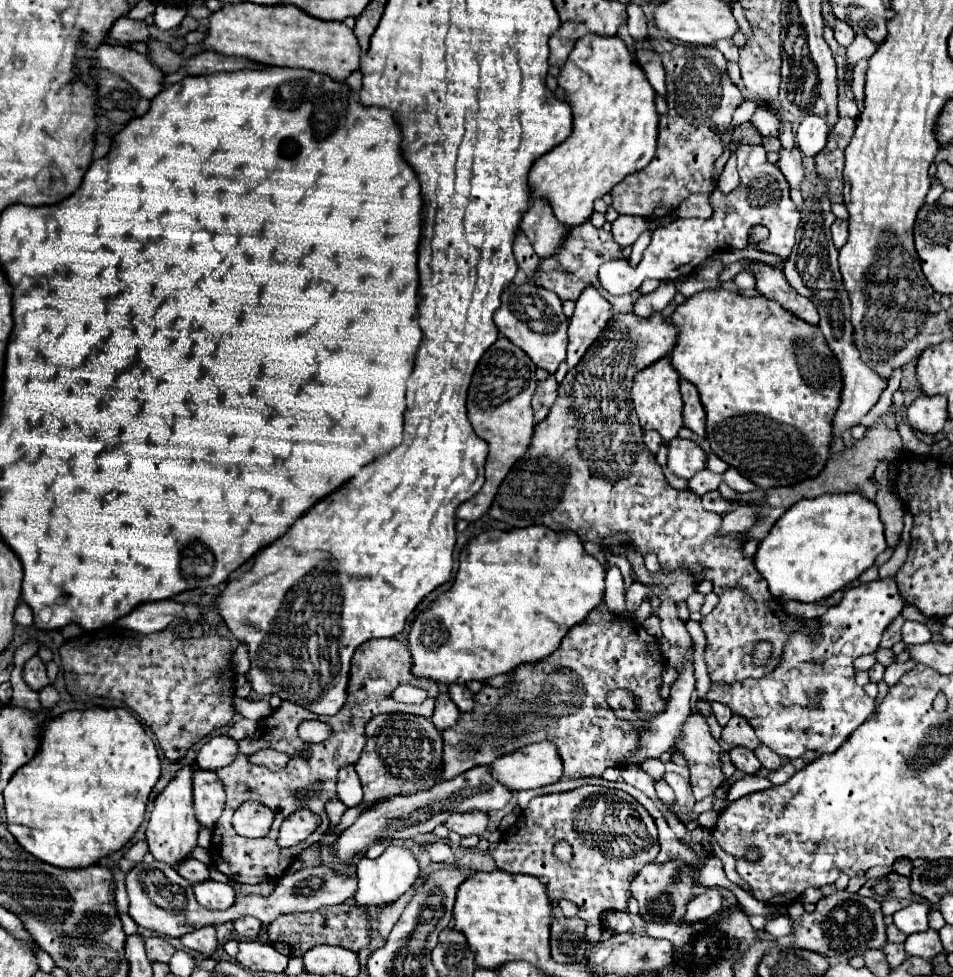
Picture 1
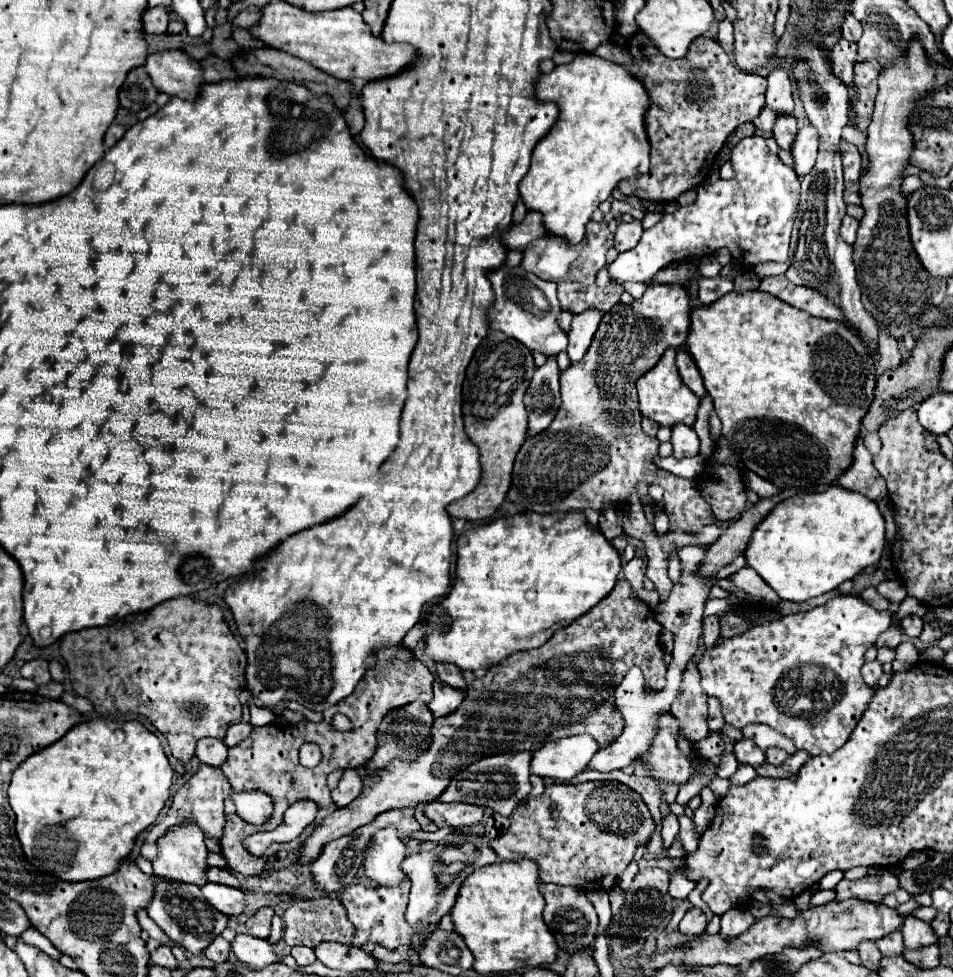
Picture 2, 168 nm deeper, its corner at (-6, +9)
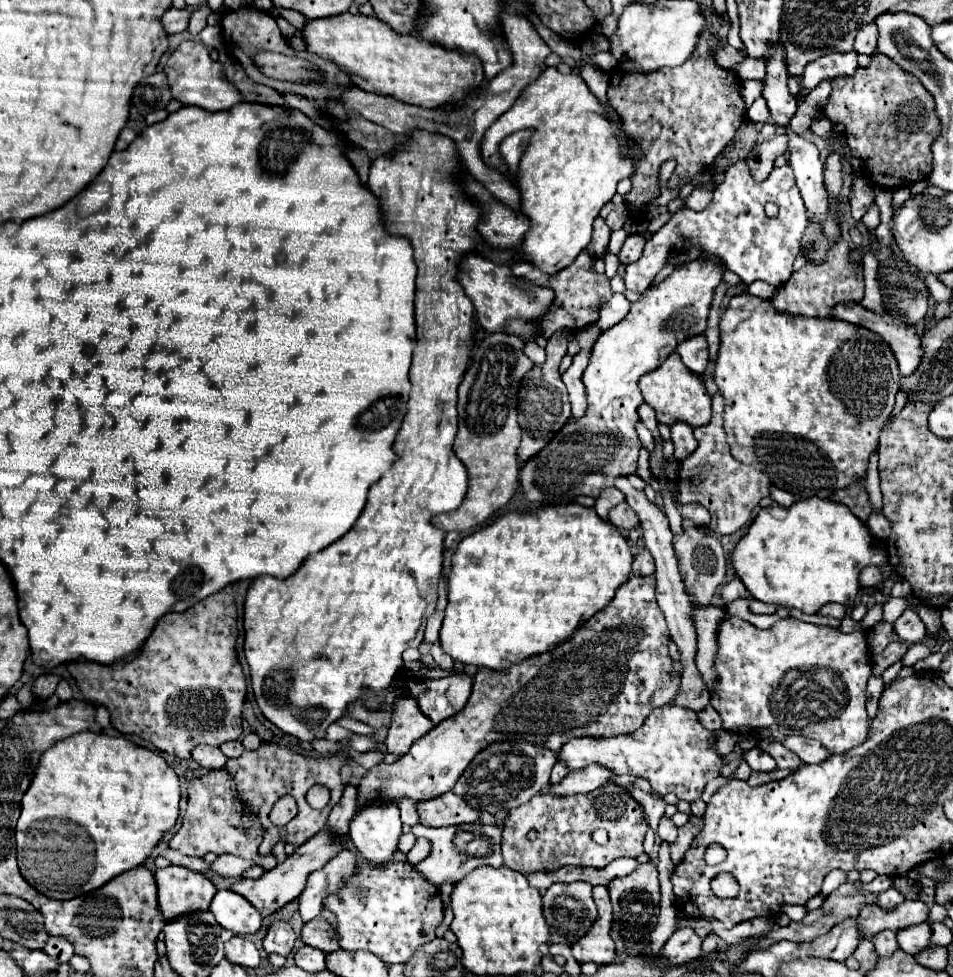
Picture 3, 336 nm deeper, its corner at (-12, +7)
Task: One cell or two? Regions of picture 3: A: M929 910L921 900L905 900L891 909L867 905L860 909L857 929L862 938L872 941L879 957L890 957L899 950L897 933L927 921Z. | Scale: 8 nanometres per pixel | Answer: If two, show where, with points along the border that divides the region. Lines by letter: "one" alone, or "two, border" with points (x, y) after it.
A: two, border (897, 932), (891, 929), (884, 929), (872, 940)

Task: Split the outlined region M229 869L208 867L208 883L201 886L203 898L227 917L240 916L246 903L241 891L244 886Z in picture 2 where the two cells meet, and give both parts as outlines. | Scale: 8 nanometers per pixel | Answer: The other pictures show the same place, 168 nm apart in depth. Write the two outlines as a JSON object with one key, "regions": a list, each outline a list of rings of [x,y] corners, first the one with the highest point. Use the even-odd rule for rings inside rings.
{"regions":[[[[208,867],[207,877],[208,881],[212,883],[223,884],[225,886],[230,886],[232,888],[242,889],[244,886],[241,881],[232,874],[229,869],[221,869],[215,867]]],[[[208,881],[201,886],[201,892],[210,906],[227,917],[240,916],[244,912],[246,903],[241,889]]]]}

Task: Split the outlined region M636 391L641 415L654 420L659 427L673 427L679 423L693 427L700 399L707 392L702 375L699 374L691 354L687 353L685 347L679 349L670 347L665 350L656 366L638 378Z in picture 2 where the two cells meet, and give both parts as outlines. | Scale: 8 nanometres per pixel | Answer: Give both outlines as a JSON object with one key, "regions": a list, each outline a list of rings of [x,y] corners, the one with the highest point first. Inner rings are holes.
{"regions":[[[[670,347],[665,350],[656,366],[640,376],[636,382],[636,391],[639,398],[639,410],[641,415],[657,422],[659,427],[673,427],[675,424],[694,426],[698,406],[701,398],[698,398],[682,381],[676,366],[677,349]]],[[[685,347],[677,349],[676,366],[678,373],[682,377],[682,381],[698,398],[701,398],[707,392],[704,388],[702,375],[699,374],[697,366],[691,354],[687,353]]]]}

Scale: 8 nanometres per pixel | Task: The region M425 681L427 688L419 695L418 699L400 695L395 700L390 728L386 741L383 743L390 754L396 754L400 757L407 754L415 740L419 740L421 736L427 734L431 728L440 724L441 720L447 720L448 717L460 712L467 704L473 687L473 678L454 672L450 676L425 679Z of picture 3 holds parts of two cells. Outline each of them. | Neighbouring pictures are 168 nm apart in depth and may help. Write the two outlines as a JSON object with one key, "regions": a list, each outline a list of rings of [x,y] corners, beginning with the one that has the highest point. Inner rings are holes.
{"regions":[[[[454,672],[450,676],[425,681],[427,688],[419,695],[417,704],[435,725],[460,712],[467,704],[473,687],[473,678]]],[[[400,695],[395,700],[390,728],[383,744],[387,752],[401,757],[407,754],[415,740],[419,740],[434,726],[432,720],[420,710],[417,699]]]]}

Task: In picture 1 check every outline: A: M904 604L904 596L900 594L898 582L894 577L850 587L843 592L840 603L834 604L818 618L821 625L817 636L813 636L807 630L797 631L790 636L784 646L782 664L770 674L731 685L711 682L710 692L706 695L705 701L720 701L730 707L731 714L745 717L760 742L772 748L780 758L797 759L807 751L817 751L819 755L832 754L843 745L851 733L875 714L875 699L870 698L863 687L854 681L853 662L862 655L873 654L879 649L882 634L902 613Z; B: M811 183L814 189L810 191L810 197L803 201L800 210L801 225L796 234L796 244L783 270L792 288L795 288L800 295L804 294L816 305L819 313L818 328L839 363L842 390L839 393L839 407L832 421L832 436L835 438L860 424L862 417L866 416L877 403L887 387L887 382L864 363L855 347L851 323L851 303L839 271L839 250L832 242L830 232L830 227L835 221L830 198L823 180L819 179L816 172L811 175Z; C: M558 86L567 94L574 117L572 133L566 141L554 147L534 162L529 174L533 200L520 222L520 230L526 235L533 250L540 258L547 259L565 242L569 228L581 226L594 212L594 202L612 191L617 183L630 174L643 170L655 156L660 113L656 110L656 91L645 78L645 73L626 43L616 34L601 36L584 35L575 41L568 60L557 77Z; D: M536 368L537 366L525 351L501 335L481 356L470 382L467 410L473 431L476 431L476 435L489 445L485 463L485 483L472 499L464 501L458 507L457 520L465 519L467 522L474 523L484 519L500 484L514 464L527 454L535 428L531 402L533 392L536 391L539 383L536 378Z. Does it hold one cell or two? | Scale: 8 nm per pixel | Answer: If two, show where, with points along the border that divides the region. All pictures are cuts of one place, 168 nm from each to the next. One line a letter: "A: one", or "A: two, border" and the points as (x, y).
A: one
B: one
C: two, border (533, 198), (543, 196), (551, 206), (552, 213), (568, 228)
D: one

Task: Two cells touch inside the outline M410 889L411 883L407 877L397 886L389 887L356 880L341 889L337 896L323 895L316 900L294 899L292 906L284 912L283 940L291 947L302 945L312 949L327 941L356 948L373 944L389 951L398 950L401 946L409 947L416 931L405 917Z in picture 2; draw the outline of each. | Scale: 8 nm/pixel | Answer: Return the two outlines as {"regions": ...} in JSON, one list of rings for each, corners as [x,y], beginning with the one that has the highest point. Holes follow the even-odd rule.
{"regions":[[[[407,877],[397,886],[375,886],[368,881],[356,880],[341,889],[341,893],[336,897],[346,908],[349,922],[354,925],[355,932],[351,946],[364,948],[368,944],[373,944],[374,946],[382,946],[389,951],[398,950],[401,946],[409,947],[416,931],[412,925],[408,924],[405,917],[410,889],[411,883]]],[[[323,895],[316,900],[294,899],[292,906],[284,912],[284,937],[288,946],[309,946],[316,948],[322,942],[339,942],[351,945],[354,936],[354,925],[351,925],[346,916],[346,908],[336,896]]]]}

